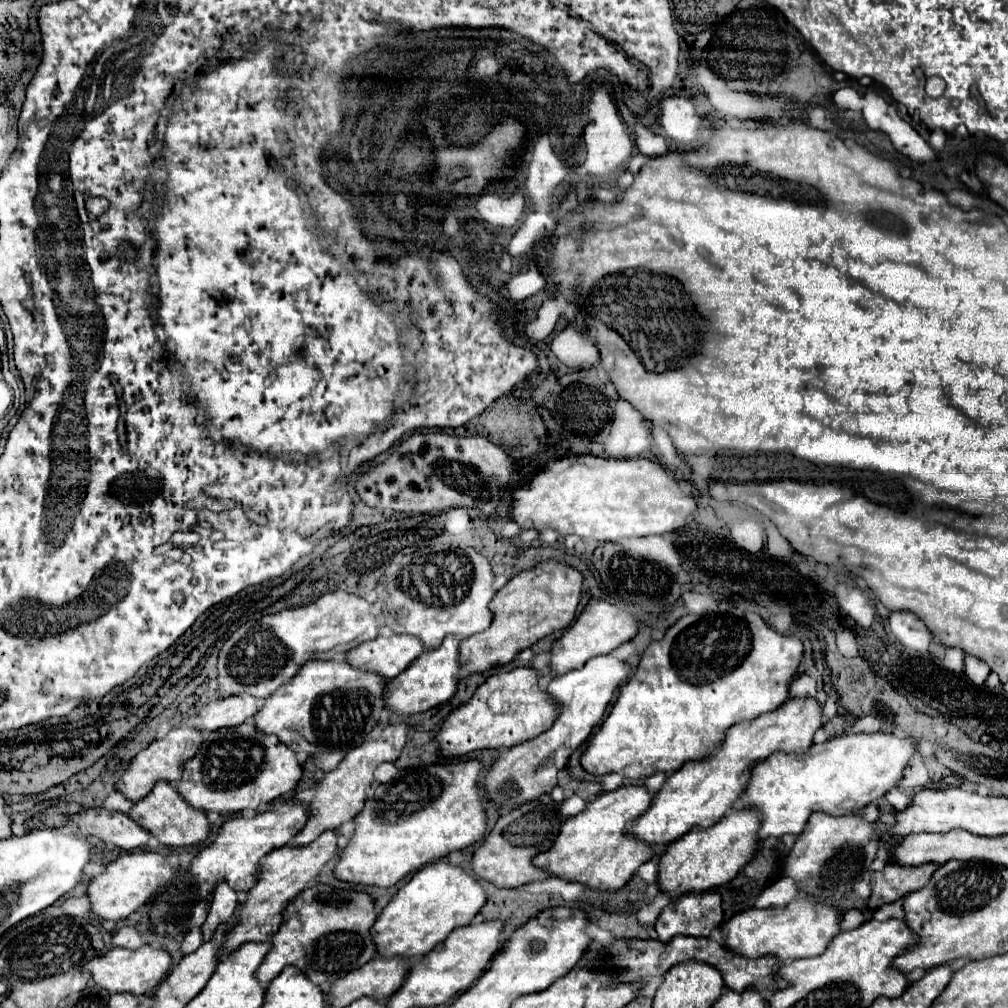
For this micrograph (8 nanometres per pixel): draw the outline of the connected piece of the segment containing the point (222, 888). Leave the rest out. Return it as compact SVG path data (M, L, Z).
M219 884L215 890L215 898L211 902L207 920L203 924L203 938L209 942L213 932L219 924L225 924L225 920L231 920L237 910L237 894L229 884Z

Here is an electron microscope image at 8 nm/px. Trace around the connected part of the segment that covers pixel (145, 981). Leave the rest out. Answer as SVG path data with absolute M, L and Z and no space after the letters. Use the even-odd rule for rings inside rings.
M143 946L137 950L129 948L111 948L105 956L97 956L89 962L89 972L93 974L95 982L109 992L133 992L135 996L151 992L159 986L171 968L171 954L163 948Z

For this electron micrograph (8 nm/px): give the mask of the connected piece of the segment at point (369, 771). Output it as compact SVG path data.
M407 722L389 724L389 726L385 726L379 732L377 738L371 738L365 744L349 750L345 754L345 758L341 760L341 764L335 770L331 770L329 774L323 776L321 786L319 786L315 798L309 802L311 818L305 824L303 832L299 832L289 844L309 844L315 838L319 838L325 830L339 828L343 822L353 820L361 812L361 808L363 808L363 804L367 800L367 788L375 780L375 770L379 768L379 764L383 764L383 762L395 762L401 756L403 748L407 744L409 730L411 730L411 724L407 724Z

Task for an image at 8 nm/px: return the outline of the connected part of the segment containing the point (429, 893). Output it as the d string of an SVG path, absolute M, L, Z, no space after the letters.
M447 860L433 862L433 864L423 866L405 886L399 888L395 898L383 908L383 912L375 920L375 924L371 928L371 936L373 936L373 942L379 948L379 954L423 956L423 954L431 952L435 946L439 946L441 942L445 942L447 936L455 928L469 924L477 916L477 912L483 908L485 902L487 902L487 894L485 894L485 890L481 888L481 884L477 882L477 878L473 874L465 872L461 866L455 866Z

